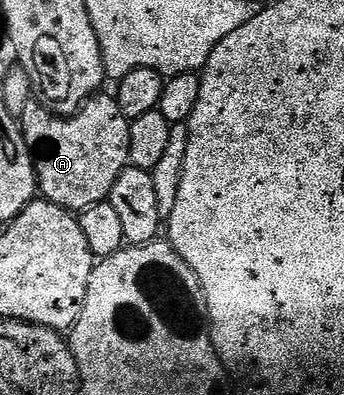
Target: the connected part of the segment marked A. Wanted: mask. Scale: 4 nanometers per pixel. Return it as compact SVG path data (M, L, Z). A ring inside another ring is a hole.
M103 94L92 95L74 115L66 117L55 114L38 101L29 101L25 105L22 117L18 119L20 127L23 128L27 148L35 158L35 175L39 178L38 194L53 205L64 207L72 213L108 202L117 177L121 177L121 173L131 161L129 157L131 120L125 117L125 113L121 113L114 94Z

